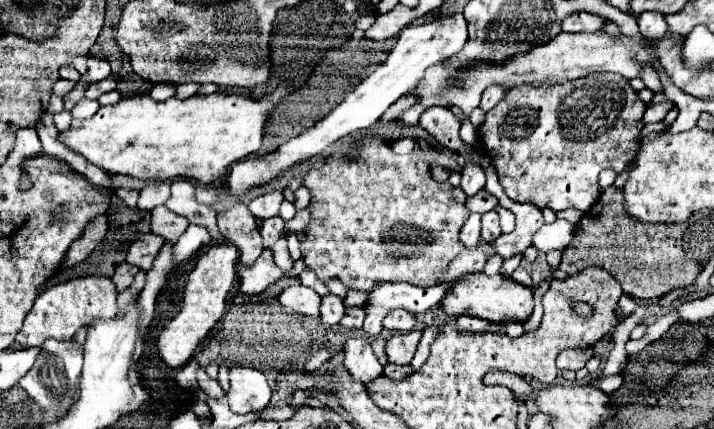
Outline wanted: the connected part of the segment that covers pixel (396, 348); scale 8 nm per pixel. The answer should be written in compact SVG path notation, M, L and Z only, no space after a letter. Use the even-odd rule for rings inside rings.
M413 330L409 334L393 334L389 338L387 346L385 346L385 352L387 352L389 362L391 364L397 364L397 366L411 364L419 340L421 340L421 332L419 330Z

